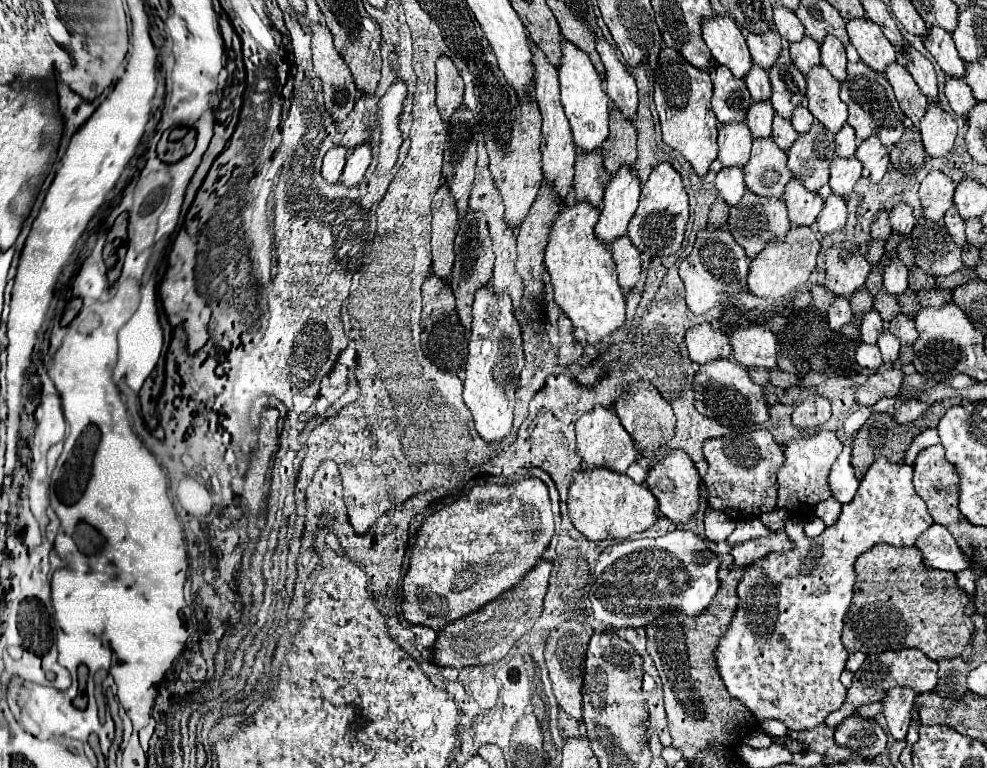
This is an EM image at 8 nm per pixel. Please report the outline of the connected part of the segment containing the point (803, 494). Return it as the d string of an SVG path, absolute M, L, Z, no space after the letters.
M822 431L812 437L804 439L792 439L784 447L786 461L782 469L778 471L778 509L786 509L790 515L798 515L800 519L808 519L814 515L814 507L828 497L832 497L830 485L828 485L828 475L832 465L836 463L838 455L842 451L842 443L838 441L836 433Z

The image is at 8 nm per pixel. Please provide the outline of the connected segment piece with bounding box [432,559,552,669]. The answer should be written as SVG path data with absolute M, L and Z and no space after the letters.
M540 561L528 575L526 579L520 581L518 587L510 589L510 593L502 593L498 601L492 601L488 607L484 605L476 613L470 613L466 617L460 617L458 621L446 625L446 629L438 631L438 639L432 647L434 651L434 661L444 667L468 667L468 665L486 665L500 661L512 647L514 643L526 635L534 621L542 613L544 597L548 591L548 579L550 579L550 561Z

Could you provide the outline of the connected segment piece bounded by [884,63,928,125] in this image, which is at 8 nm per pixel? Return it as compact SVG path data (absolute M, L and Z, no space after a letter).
M894 63L894 65L890 65L886 69L884 75L888 77L890 85L894 87L896 99L898 99L902 111L906 113L906 117L910 117L912 123L918 125L920 119L926 115L928 99L922 95L918 85L912 81L912 75L908 73L908 69L904 69L902 65Z

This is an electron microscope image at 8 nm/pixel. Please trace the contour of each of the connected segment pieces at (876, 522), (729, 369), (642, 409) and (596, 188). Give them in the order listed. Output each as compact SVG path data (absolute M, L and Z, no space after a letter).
M886 459L872 463L860 481L854 501L842 505L836 525L826 527L822 535L810 539L804 535L802 523L790 519L784 531L796 547L786 555L772 553L770 557L756 561L750 569L746 569L746 577L742 577L738 585L738 613L734 613L734 621L722 635L716 649L720 677L724 679L728 693L740 699L758 721L778 719L792 731L814 729L832 711L840 709L846 701L846 687L840 683L840 669L848 659L848 651L842 645L842 619L854 595L854 563L862 553L878 543L894 547L914 545L916 539L932 525L934 519L930 517L926 503L914 491L912 467L896 465Z
M718 359L702 365L694 379L694 391L698 413L718 421L720 425L736 427L736 425L750 425L750 423L758 425L770 421L768 403L762 395L762 387L750 379L746 367L736 365L728 359Z
M638 381L638 383L626 387L626 393L622 399L616 401L614 411L620 417L622 427L630 433L630 437L634 441L634 449L642 457L648 457L648 459L656 459L656 455L668 445L668 441L672 439L672 435L676 431L676 417L672 413L670 403L656 391L656 387L652 387L646 381Z
M600 151L578 153L578 165L576 165L576 177L574 177L576 199L586 201L596 209L602 209L602 199L608 183L610 183L610 175L602 165Z

